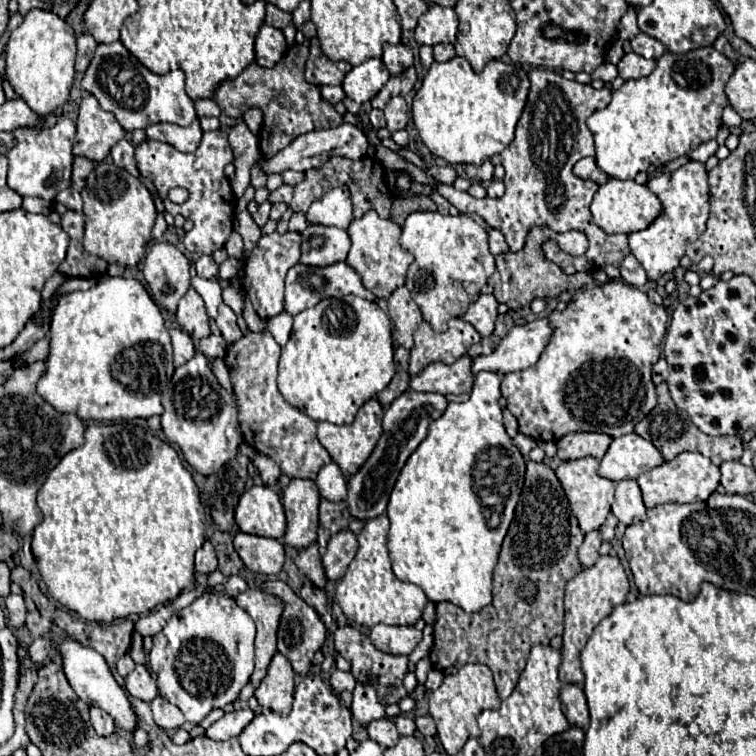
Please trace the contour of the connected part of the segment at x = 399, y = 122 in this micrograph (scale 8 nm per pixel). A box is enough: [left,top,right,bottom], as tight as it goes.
[385,97,409,133]

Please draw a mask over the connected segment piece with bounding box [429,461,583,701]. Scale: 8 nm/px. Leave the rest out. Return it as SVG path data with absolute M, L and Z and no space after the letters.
M527 461L527 473L525 473L525 485L521 489L521 499L515 509L513 523L509 525L509 531L505 535L499 563L495 565L493 573L493 607L495 609L481 609L477 613L463 613L461 607L443 601L437 603L437 621L433 625L435 629L435 643L431 647L429 659L435 669L447 669L447 667L463 667L467 663L485 663L495 675L495 685L499 697L505 701L511 691L515 689L521 671L525 669L525 661L529 657L529 649L533 645L549 645L549 641L555 635L563 633L563 593L567 581L571 581L579 571L579 559L577 549L581 545L581 537L573 533L571 521L569 521L569 503L563 493L563 487L555 475L555 471L545 463Z

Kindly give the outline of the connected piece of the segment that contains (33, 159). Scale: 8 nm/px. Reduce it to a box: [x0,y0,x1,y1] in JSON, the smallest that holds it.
[7,117,75,201]

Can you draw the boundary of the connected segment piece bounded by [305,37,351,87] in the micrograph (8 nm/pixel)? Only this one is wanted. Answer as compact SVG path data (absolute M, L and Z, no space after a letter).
M317 37L311 39L311 55L309 55L307 67L305 67L305 81L307 83L313 83L317 87L341 85L341 81L345 79L349 69L351 69L351 65L345 61L333 63L331 59L327 59L319 49L319 39Z

